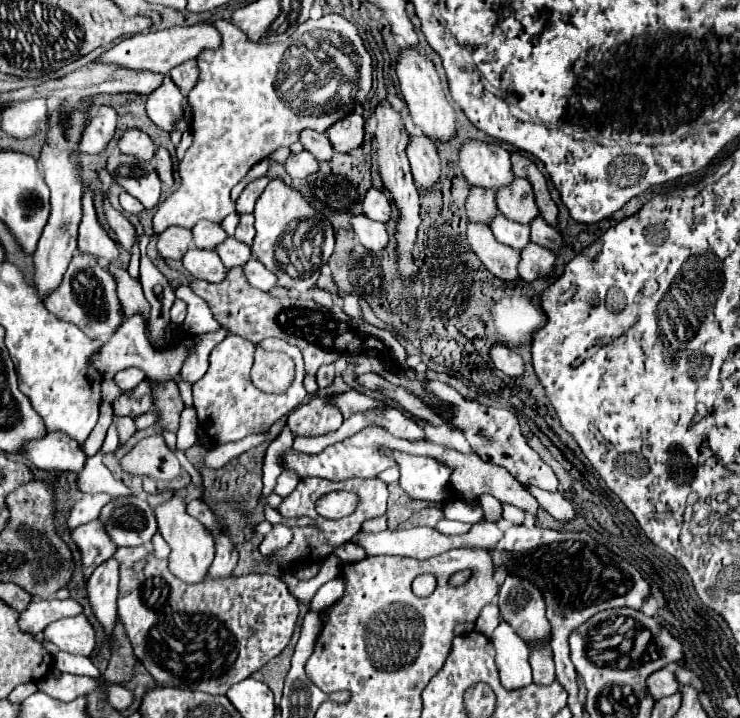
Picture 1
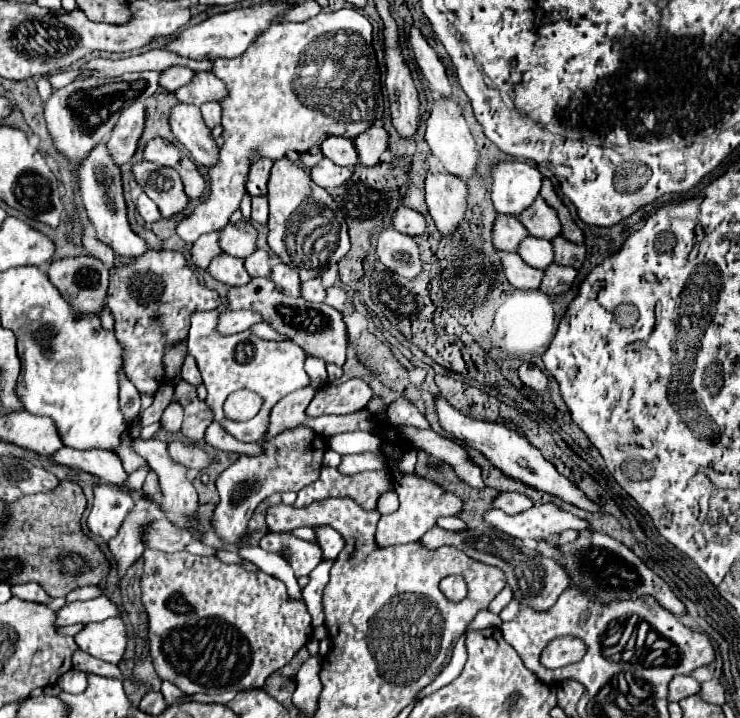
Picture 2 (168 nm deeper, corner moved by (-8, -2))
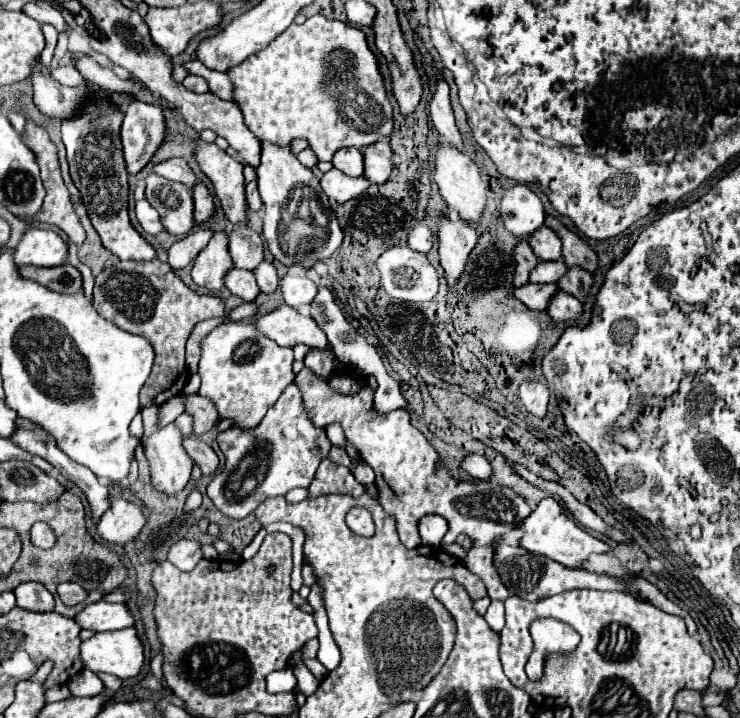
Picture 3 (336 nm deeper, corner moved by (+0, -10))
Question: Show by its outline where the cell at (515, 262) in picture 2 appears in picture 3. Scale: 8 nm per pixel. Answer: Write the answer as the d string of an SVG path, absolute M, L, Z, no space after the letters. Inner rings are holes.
M525 283L523 287L515 287L513 295L523 301L533 311L545 311L549 305L549 295L557 291L557 285L553 283Z

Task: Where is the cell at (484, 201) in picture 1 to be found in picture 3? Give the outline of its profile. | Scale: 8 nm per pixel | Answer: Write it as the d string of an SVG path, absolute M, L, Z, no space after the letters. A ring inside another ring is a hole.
M519 241L513 249L513 261L515 261L515 271L513 271L513 285L525 285L529 281L529 271L533 265L537 265L537 257L533 255L531 247L527 241Z

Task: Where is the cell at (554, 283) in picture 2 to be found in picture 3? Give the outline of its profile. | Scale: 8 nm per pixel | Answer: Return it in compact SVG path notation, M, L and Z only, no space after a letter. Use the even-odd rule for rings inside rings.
M557 289L551 299L549 299L549 307L547 313L555 319L555 321L567 321L567 319L577 319L581 315L581 301L577 297L573 297L571 293Z

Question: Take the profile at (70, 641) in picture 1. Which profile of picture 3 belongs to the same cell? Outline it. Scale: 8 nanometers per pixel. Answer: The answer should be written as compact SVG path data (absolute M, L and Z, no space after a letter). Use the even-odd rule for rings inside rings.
M133 627L95 633L81 643L81 661L93 673L109 673L119 679L135 677L143 663L143 645Z

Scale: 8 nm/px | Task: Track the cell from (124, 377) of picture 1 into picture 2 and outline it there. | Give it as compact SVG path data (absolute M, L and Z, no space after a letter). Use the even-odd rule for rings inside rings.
M151 249L145 255L139 255L133 261L111 269L107 307L111 309L115 317L115 335L119 343L123 343L125 347L125 371L129 375L129 381L139 389L139 393L155 395L155 391L165 383L163 353L167 347L175 347L185 341L191 315L197 311L219 309L219 305L221 305L219 293L201 285L195 271L189 267L187 259L177 251L165 251L165 249L153 251Z

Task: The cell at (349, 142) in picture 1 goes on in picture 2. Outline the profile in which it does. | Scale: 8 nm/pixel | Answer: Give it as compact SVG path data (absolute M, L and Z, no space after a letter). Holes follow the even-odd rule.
M373 125L371 129L367 129L365 133L361 133L359 137L355 137L355 147L359 153L359 161L367 167L379 165L381 163L381 155L387 151L387 131L381 125Z

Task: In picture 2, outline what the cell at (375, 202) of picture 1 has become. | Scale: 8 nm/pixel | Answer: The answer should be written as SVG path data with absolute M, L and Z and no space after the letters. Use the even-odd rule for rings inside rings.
M399 207L395 217L393 217L393 225L397 231L405 233L405 235L423 235L427 231L427 221L421 213L417 213L415 209L407 209L407 207Z

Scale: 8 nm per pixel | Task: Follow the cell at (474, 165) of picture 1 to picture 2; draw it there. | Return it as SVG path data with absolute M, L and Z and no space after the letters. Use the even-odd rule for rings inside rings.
M525 161L499 163L491 171L491 199L499 213L519 217L539 197L543 175Z

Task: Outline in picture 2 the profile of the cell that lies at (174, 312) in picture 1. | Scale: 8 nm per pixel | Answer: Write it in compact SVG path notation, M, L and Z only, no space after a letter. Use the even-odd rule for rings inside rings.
M219 311L195 313L191 317L187 351L197 361L203 383L207 387L207 399L205 401L213 409L215 421L221 423L235 439L257 443L263 439L265 427L269 423L269 411L273 409L273 405L277 401L281 401L285 395L289 395L291 391L309 385L309 377L303 369L305 351L301 351L301 347L297 347L297 343L293 343L293 341L277 343L277 341L259 339L249 329L235 333L235 335L221 335L215 329L217 323L219 323ZM237 389L251 389L265 399L261 411L253 419L241 421L241 423L227 419L223 413L225 399Z

